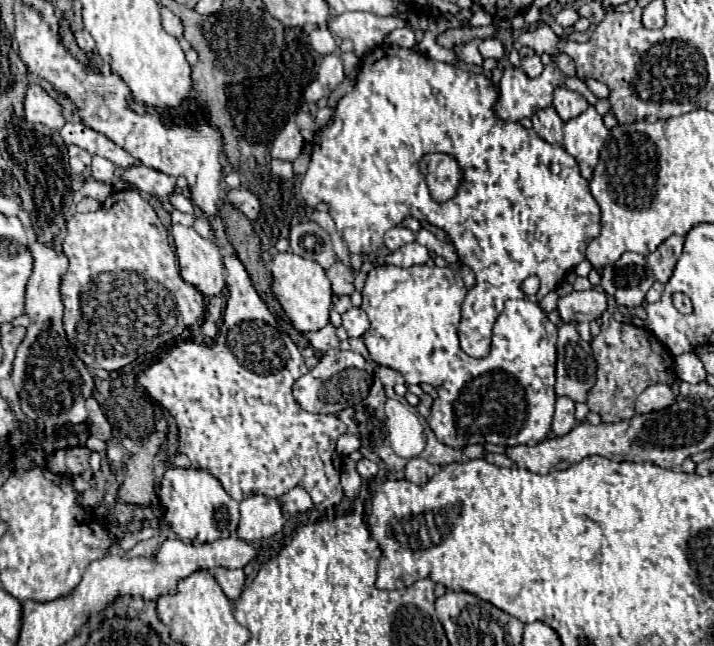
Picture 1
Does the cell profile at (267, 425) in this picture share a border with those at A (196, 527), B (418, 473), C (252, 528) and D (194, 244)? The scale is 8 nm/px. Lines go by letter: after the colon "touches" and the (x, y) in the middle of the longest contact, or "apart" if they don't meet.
A: touches (218, 481)
B: apart
C: touches (258, 494)
D: touches (225, 272)

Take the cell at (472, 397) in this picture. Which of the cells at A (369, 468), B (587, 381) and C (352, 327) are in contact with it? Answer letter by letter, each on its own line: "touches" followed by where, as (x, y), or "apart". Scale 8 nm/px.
A: apart
B: touches (555, 361)
C: touches (367, 318)

